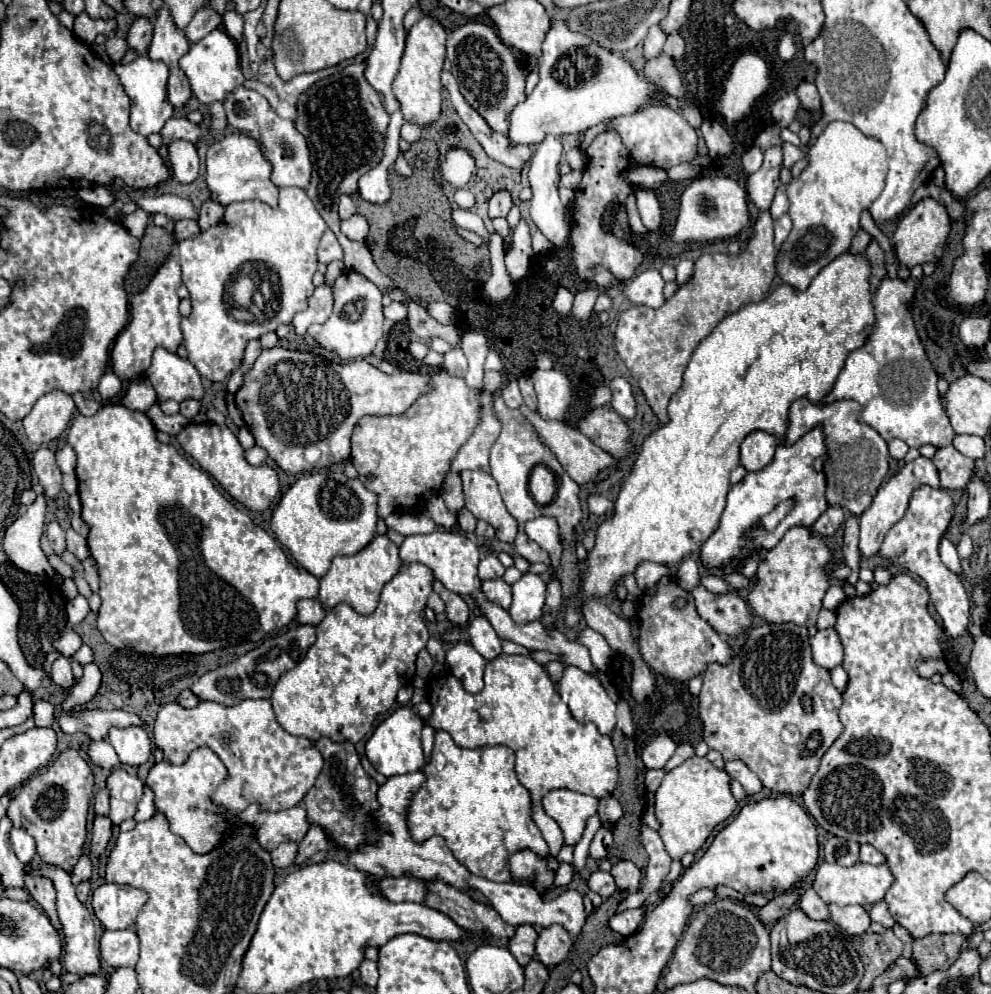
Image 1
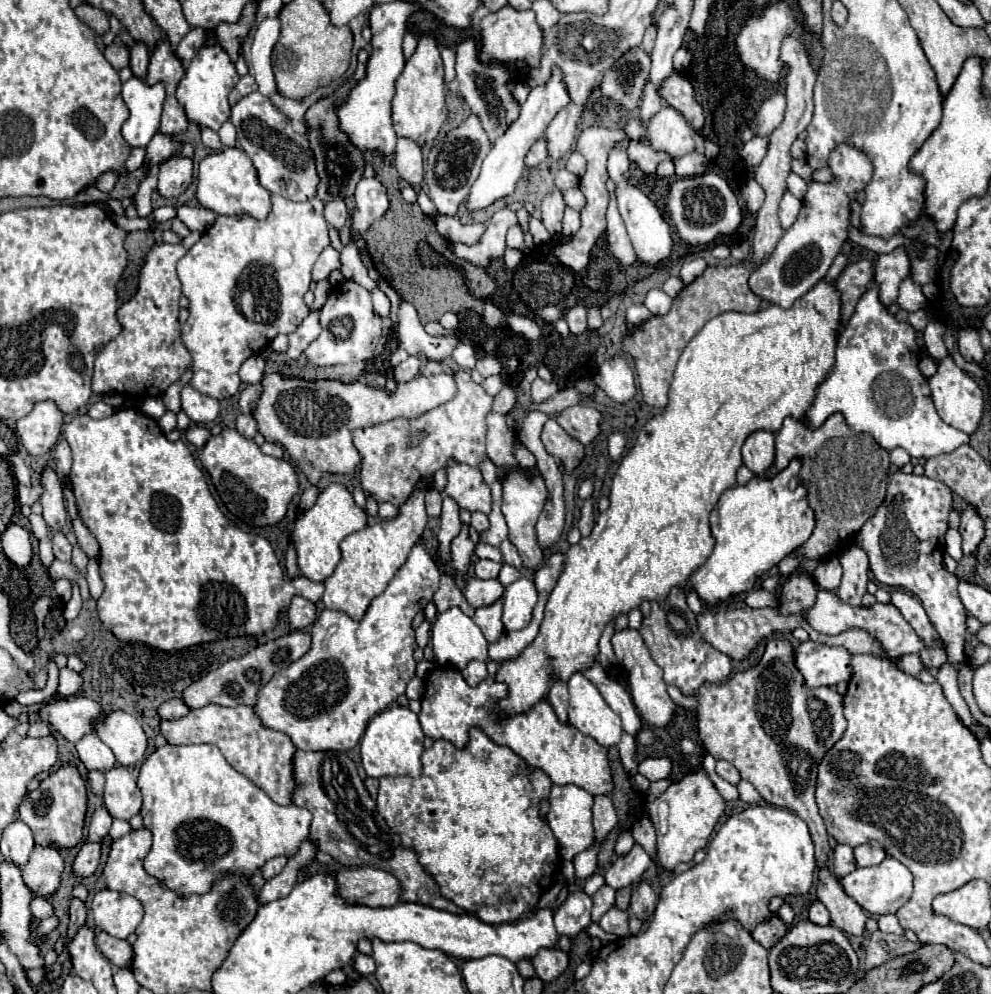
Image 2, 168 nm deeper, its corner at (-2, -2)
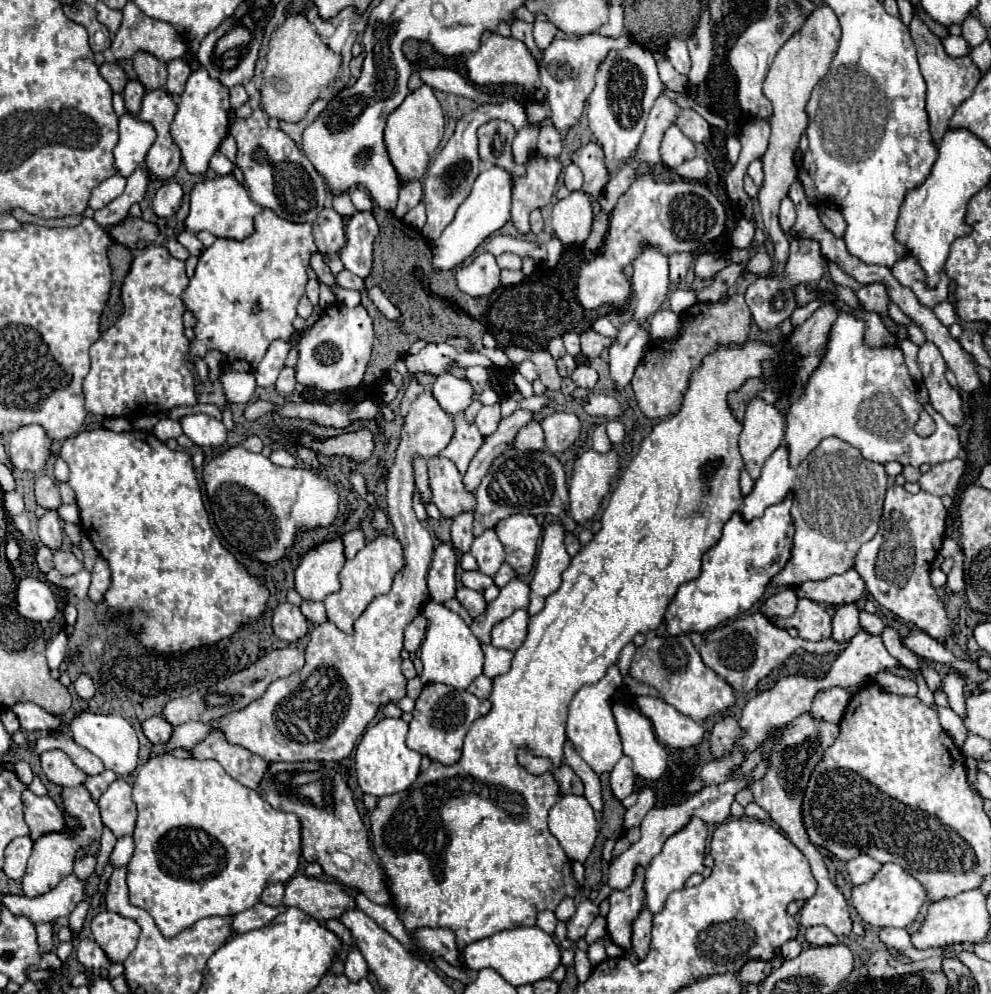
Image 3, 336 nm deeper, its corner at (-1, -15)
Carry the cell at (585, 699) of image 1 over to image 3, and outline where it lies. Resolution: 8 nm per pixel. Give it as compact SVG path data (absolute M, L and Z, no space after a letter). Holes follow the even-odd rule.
M613 664L608 669L607 674L591 686L583 686L571 700L569 704L569 718L567 718L567 738L573 742L575 750L579 756L597 772L609 772L619 758L623 756L621 752L621 738L611 714L611 694L621 686L621 672L617 664Z

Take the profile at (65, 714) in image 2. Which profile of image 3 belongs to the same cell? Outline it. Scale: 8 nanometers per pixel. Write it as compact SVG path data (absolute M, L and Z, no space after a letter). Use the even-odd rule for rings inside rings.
M23 702L23 704L15 704L11 708L7 708L11 712L15 712L19 716L19 722L21 722L21 728L23 730L43 730L43 732L59 732L63 722L45 712L41 706L33 704L33 702Z

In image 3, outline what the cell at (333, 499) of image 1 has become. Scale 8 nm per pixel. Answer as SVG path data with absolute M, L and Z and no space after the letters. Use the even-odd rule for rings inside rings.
M335 536L331 540L325 540L321 544L317 544L315 548L311 548L309 552L303 554L301 564L295 570L295 590L301 594L301 598L307 600L325 600L331 592L339 590L339 580L337 574L341 570L341 566L345 564L345 552L343 552L343 540L341 536Z

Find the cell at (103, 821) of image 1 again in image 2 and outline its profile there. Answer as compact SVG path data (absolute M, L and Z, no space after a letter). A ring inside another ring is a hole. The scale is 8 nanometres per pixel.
M84 843L74 859L72 873L78 879L86 879L96 871L98 861L100 861L100 843Z

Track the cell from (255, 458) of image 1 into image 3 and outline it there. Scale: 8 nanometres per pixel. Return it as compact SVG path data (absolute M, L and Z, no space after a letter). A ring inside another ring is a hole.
M275 448L269 456L269 460L273 460L273 464L277 466L295 466L297 460L293 458L293 454L289 454L285 448Z

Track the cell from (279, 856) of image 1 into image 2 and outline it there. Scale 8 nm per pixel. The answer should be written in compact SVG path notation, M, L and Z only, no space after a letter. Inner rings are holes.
M274 857L274 859L270 859L270 861L262 867L262 877L264 877L264 879L276 877L276 875L286 867L286 863L288 863L286 857Z

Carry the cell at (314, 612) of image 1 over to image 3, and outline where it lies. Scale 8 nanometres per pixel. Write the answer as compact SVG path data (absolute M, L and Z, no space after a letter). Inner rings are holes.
M285 602L285 604L279 604L273 614L273 630L281 640L297 642L307 634L309 626L307 626L307 620L301 614L301 610L297 606Z

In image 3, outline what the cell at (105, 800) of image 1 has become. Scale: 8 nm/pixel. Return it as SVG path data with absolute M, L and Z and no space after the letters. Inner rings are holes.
M89 852L87 856L83 856L83 858L79 860L79 864L75 864L75 870L73 870L73 872L75 872L81 880L85 880L85 878L89 878L89 876L93 874L95 864L97 864L97 858L95 858L93 852Z

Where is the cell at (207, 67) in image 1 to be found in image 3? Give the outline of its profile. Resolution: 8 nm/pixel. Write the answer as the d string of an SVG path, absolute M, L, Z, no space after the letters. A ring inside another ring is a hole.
M205 68L195 70L187 80L185 92L179 96L177 114L171 122L171 136L181 148L183 164L191 174L203 174L209 168L209 158L229 132L229 110L229 90L219 80L213 80Z

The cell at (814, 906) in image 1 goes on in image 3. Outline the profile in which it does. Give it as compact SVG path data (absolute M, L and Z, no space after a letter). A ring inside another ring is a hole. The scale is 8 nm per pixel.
M811 926L811 928L807 928L805 938L813 946L829 946L829 944L837 944L839 942L839 938L825 926Z

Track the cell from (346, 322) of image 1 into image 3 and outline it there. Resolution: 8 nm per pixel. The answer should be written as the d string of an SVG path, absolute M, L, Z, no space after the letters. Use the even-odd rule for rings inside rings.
M333 304L325 308L321 318L315 322L311 332L299 342L299 362L297 362L297 382L303 386L315 386L325 392L345 390L357 386L363 376L371 356L371 346L375 340L373 320L367 310L359 304L349 308L345 304Z

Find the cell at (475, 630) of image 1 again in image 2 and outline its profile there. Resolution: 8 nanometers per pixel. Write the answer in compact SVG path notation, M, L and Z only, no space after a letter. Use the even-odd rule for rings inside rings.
M498 599L496 603L492 603L492 605L488 605L488 607L476 609L476 613L474 613L474 617L472 617L474 623L482 629L484 637L486 637L490 643L498 641L500 635L504 633L504 625L502 625L502 621L500 621L502 605L504 605L504 601Z

